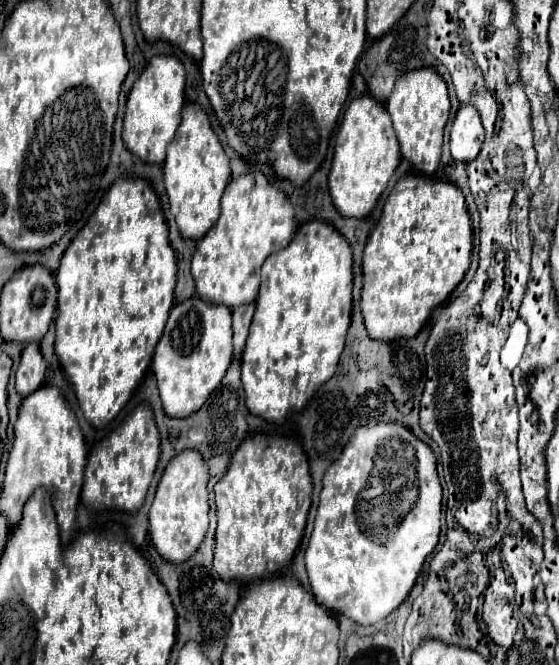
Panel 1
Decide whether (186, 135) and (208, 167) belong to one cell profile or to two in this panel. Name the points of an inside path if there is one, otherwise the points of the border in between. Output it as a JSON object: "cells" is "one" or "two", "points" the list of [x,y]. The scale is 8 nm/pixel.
{"cells":"one","points":[[182,154],[205,170]]}

